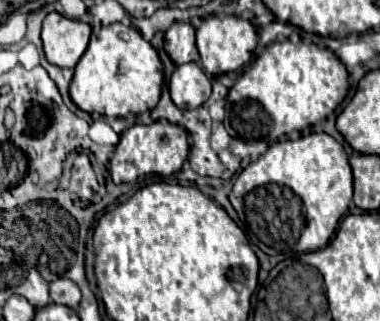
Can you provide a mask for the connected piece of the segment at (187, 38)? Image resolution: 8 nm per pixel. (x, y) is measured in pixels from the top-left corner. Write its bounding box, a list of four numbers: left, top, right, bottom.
[164,23,200,65]

